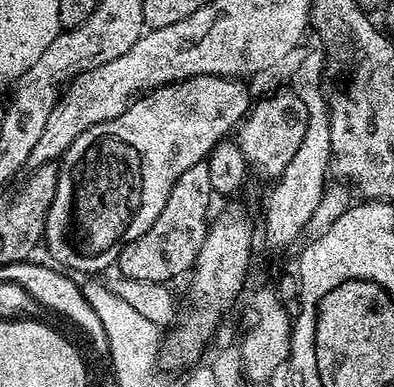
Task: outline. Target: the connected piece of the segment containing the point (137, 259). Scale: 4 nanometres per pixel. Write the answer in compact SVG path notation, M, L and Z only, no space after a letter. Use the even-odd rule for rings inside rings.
M201 163L182 171L170 191L170 199L162 215L154 219L150 231L138 235L134 243L121 251L118 272L130 279L161 283L171 282L171 277L180 277L183 273L185 276L196 264L198 251L202 251L202 243L208 234L210 214L213 212L212 200L214 194L210 187L207 164Z

